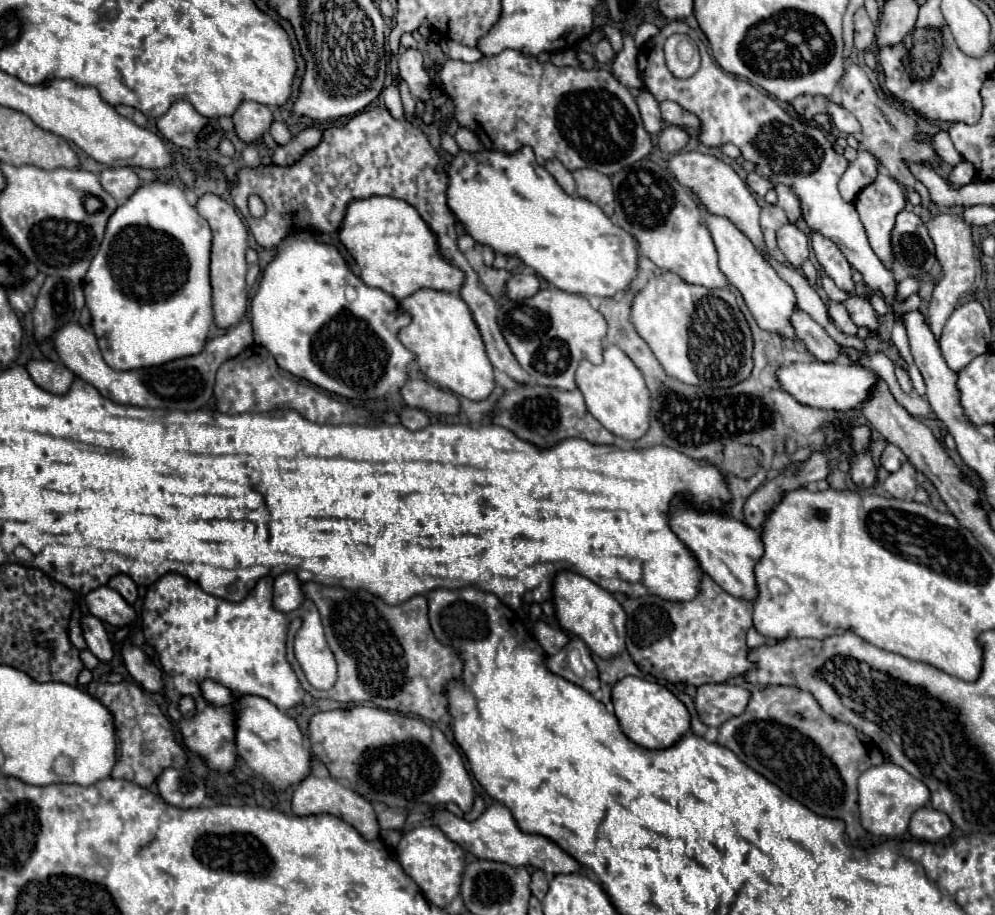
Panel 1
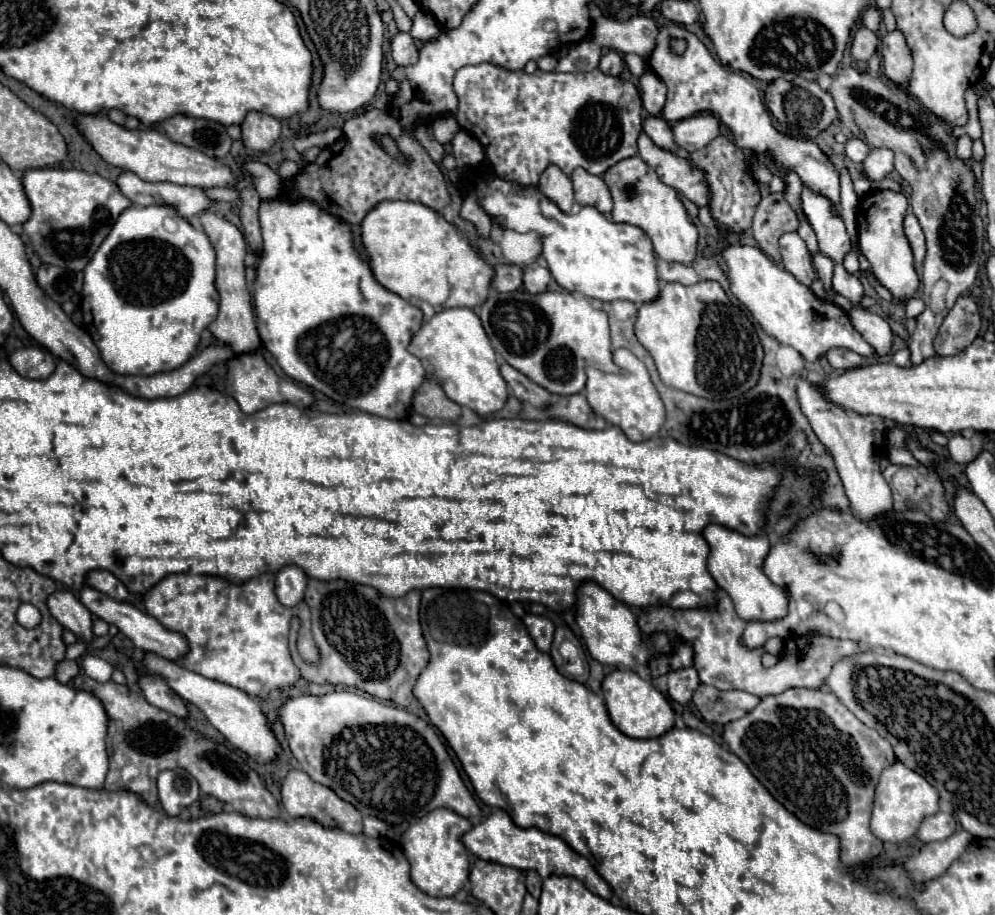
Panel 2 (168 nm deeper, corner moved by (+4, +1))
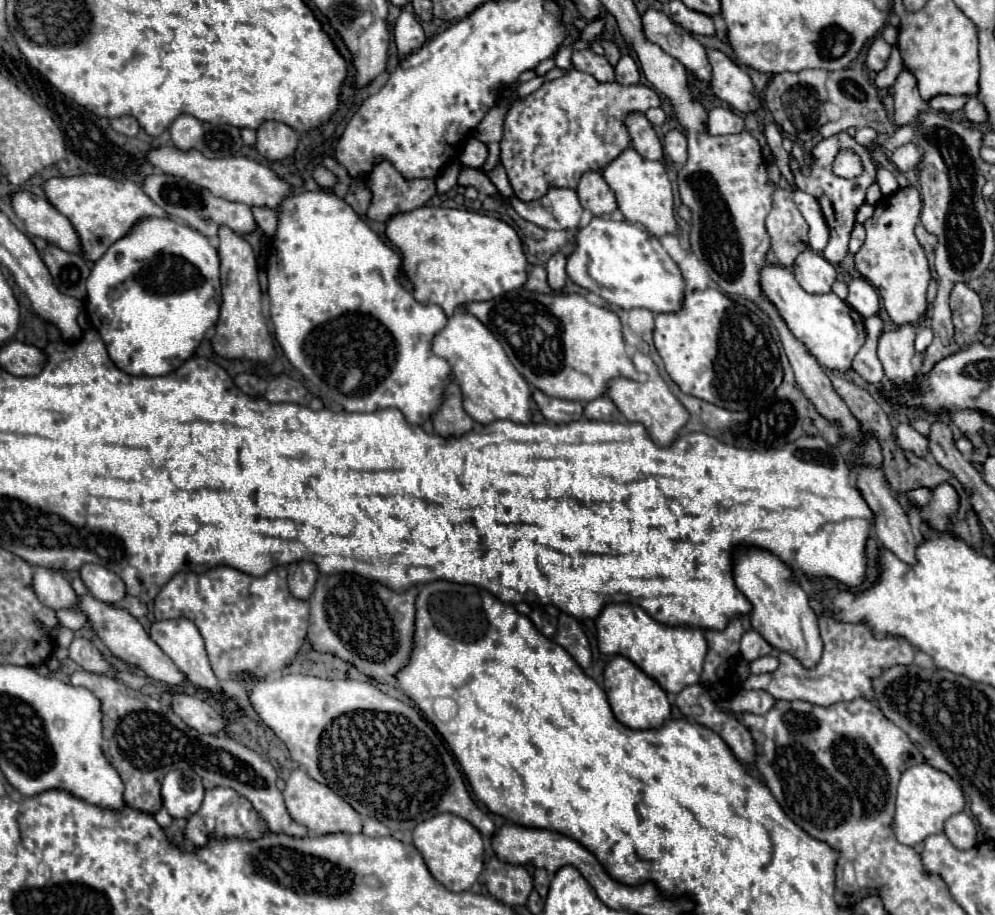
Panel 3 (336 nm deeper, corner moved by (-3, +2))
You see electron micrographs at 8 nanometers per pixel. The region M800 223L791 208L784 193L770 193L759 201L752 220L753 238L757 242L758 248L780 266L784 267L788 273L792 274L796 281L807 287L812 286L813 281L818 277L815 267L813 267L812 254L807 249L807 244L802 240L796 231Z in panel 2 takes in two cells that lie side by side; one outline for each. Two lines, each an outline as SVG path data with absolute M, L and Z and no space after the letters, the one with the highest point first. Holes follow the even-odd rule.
M770 193L759 201L752 220L753 238L758 248L773 260L781 265L782 254L779 240L786 233L796 232L800 223L791 208L784 193Z
M796 232L783 234L779 244L782 254L780 266L792 274L800 284L812 286L818 275L813 267L812 254L807 249L807 244Z

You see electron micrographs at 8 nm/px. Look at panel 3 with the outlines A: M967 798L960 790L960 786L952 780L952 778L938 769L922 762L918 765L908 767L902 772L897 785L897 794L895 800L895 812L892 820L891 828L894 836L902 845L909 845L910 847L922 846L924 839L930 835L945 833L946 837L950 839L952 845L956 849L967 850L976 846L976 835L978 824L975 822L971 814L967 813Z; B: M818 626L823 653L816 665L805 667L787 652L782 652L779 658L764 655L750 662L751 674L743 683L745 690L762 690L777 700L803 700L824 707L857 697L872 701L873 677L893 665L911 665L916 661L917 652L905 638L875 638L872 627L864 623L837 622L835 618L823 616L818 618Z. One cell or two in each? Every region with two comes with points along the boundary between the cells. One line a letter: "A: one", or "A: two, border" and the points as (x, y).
A: two, border (964, 811), (952, 814), (943, 823), (943, 831)
B: two, border (779, 658), (778, 665), (771, 672), (751, 674)

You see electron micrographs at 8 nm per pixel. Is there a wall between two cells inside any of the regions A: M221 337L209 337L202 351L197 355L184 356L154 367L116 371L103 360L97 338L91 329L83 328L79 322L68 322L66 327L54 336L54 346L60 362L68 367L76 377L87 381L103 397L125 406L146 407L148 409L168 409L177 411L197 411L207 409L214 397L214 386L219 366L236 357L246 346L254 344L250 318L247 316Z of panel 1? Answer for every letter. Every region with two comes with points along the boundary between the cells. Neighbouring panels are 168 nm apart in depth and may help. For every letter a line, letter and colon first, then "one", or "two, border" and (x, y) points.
A: one

